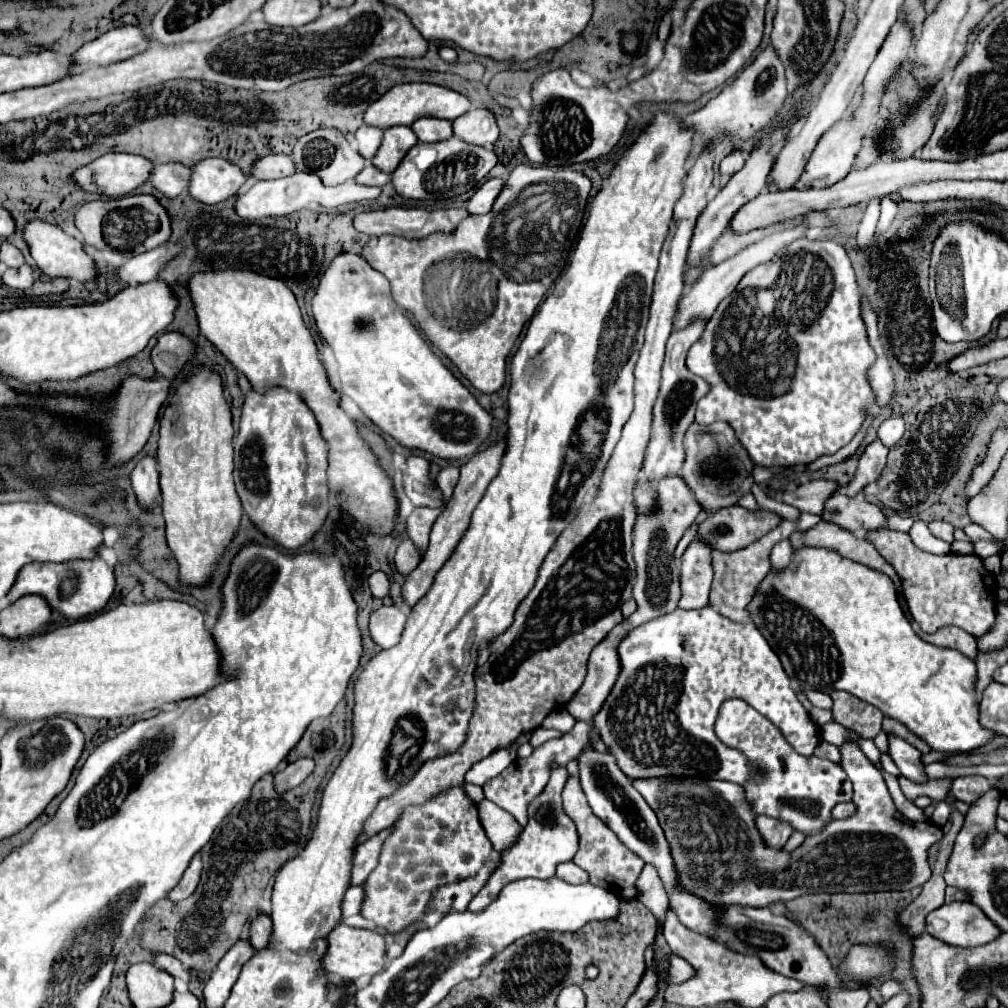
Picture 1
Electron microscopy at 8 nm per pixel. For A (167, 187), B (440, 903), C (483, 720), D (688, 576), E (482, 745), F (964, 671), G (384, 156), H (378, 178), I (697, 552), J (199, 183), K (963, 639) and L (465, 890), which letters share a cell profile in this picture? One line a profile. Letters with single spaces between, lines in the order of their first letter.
A
B L
C E
D I
F
G
H
J
K

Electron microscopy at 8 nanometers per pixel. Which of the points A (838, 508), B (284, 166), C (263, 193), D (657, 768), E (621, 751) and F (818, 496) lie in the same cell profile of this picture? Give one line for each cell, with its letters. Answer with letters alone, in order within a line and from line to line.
A
B
C
D E
F

